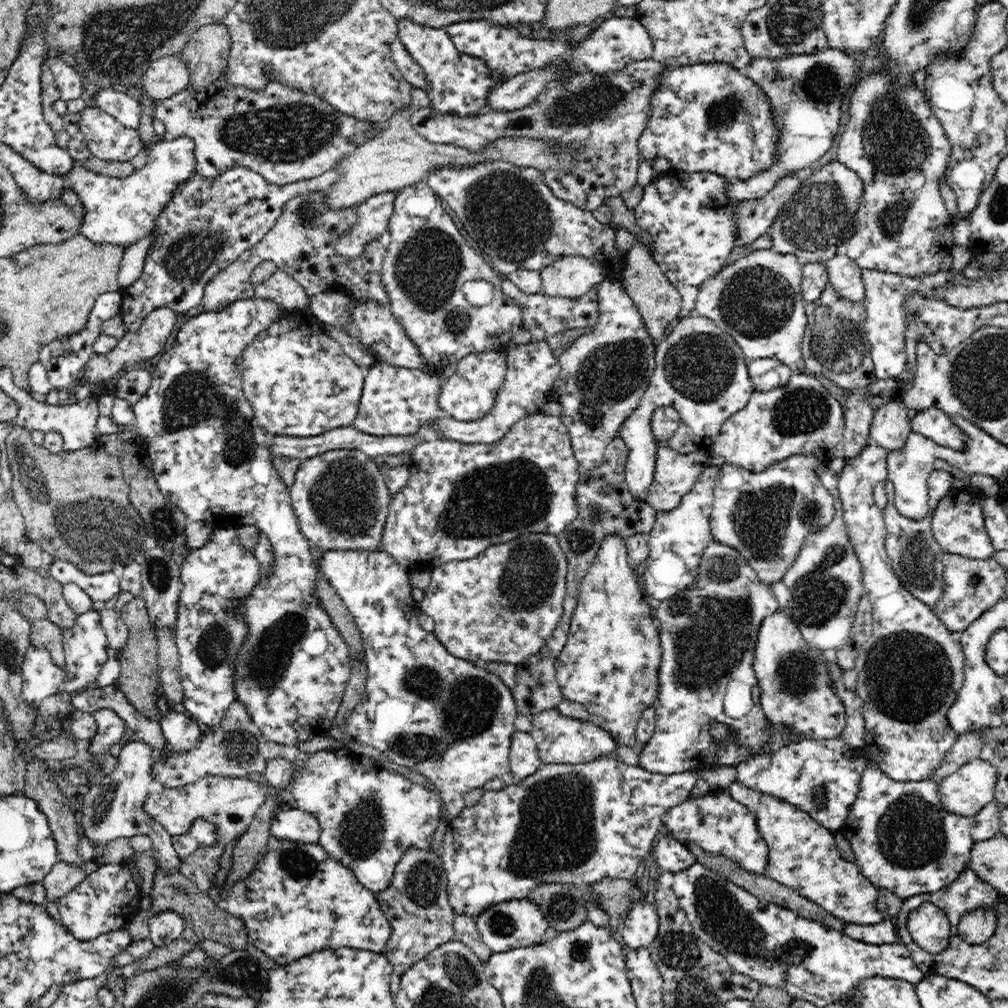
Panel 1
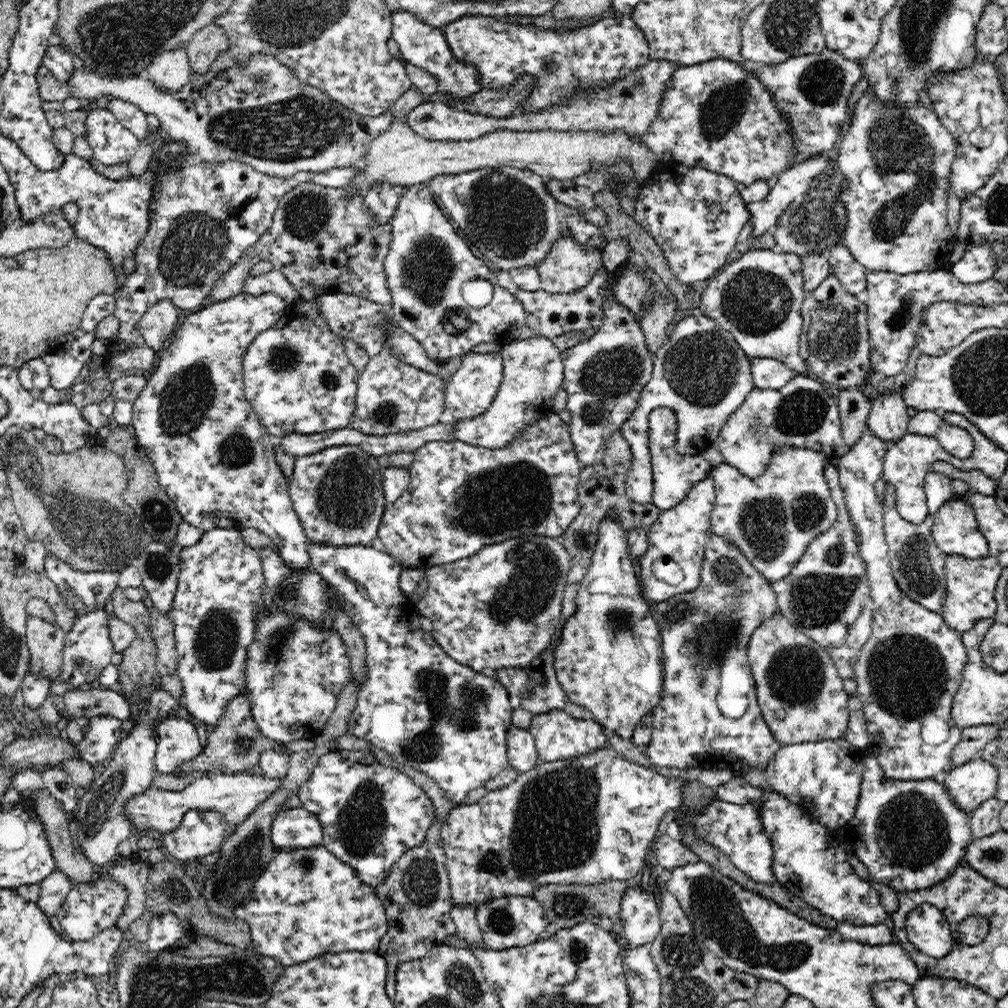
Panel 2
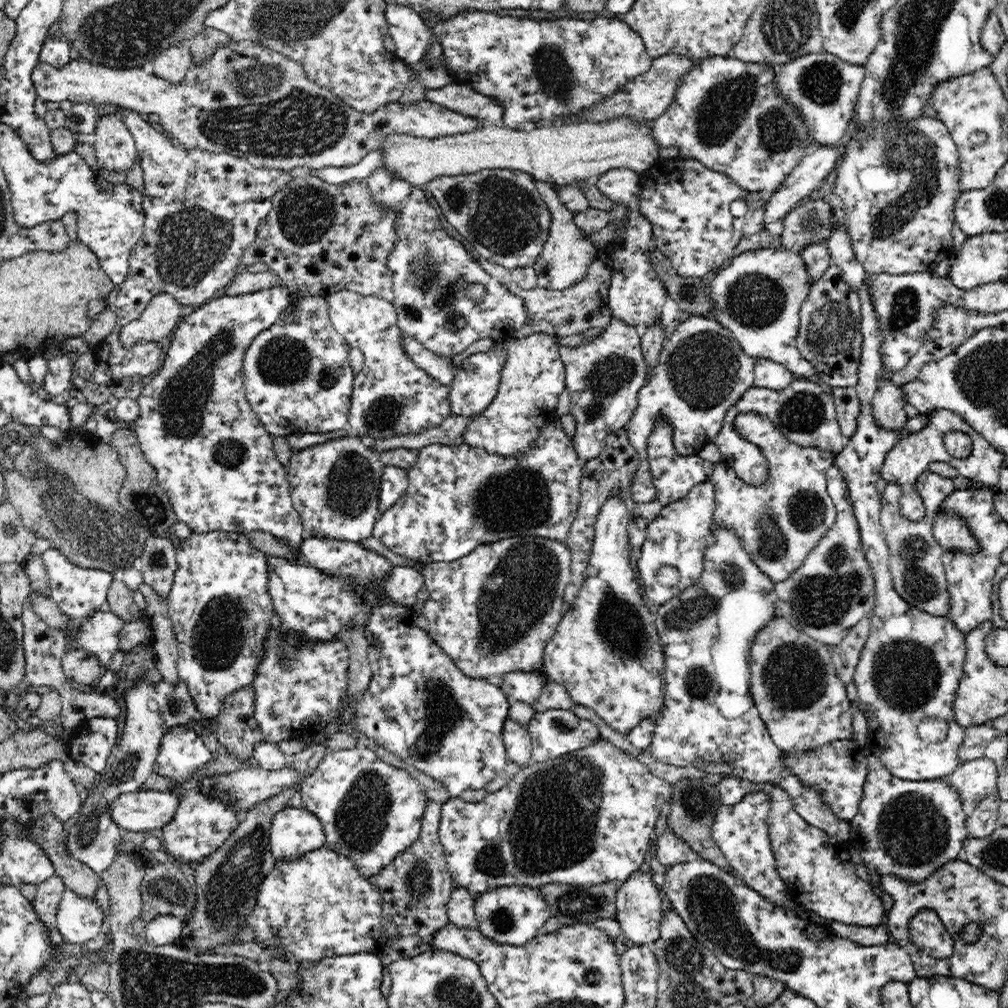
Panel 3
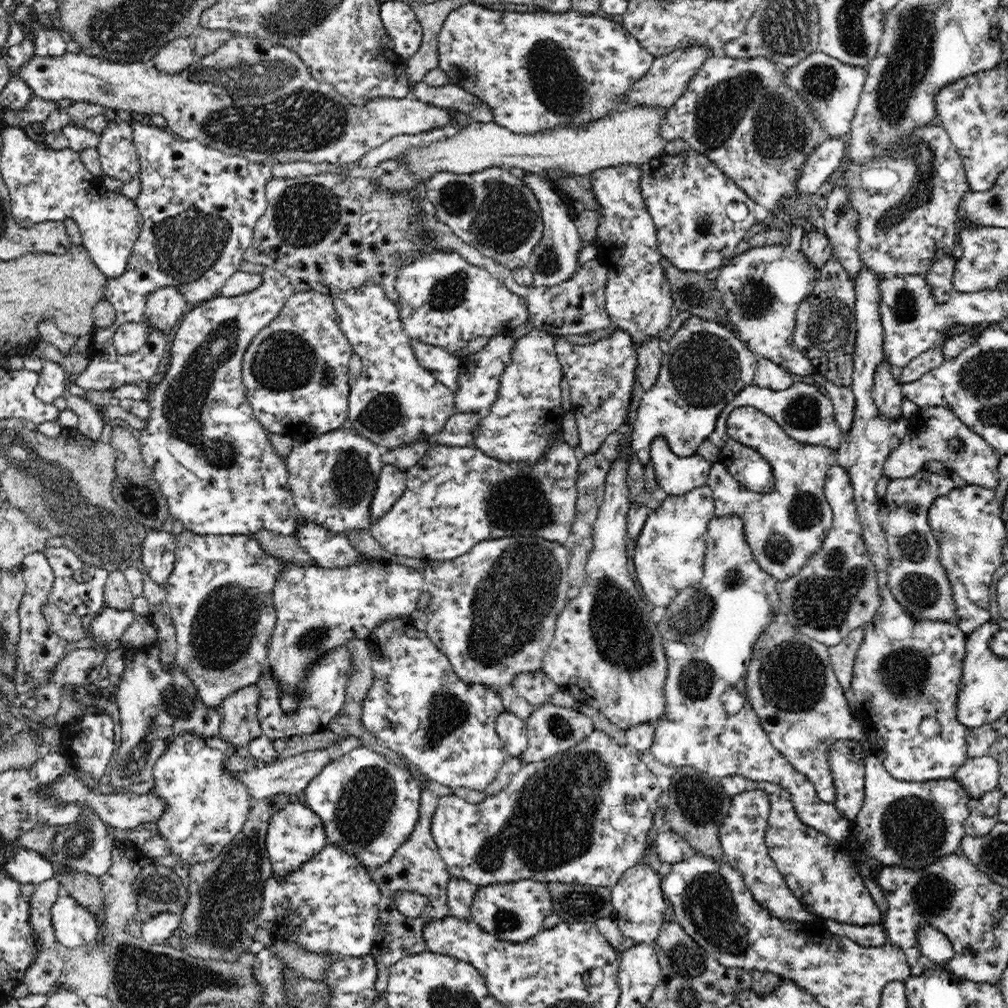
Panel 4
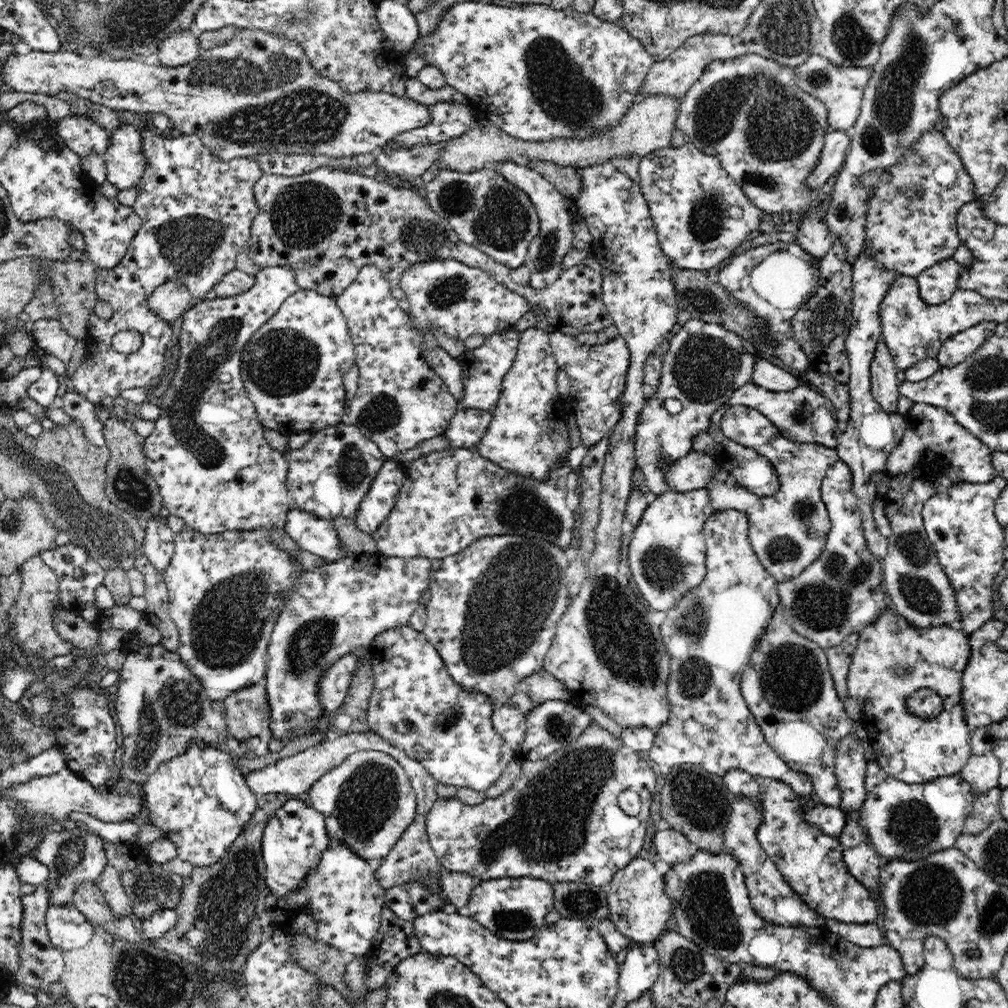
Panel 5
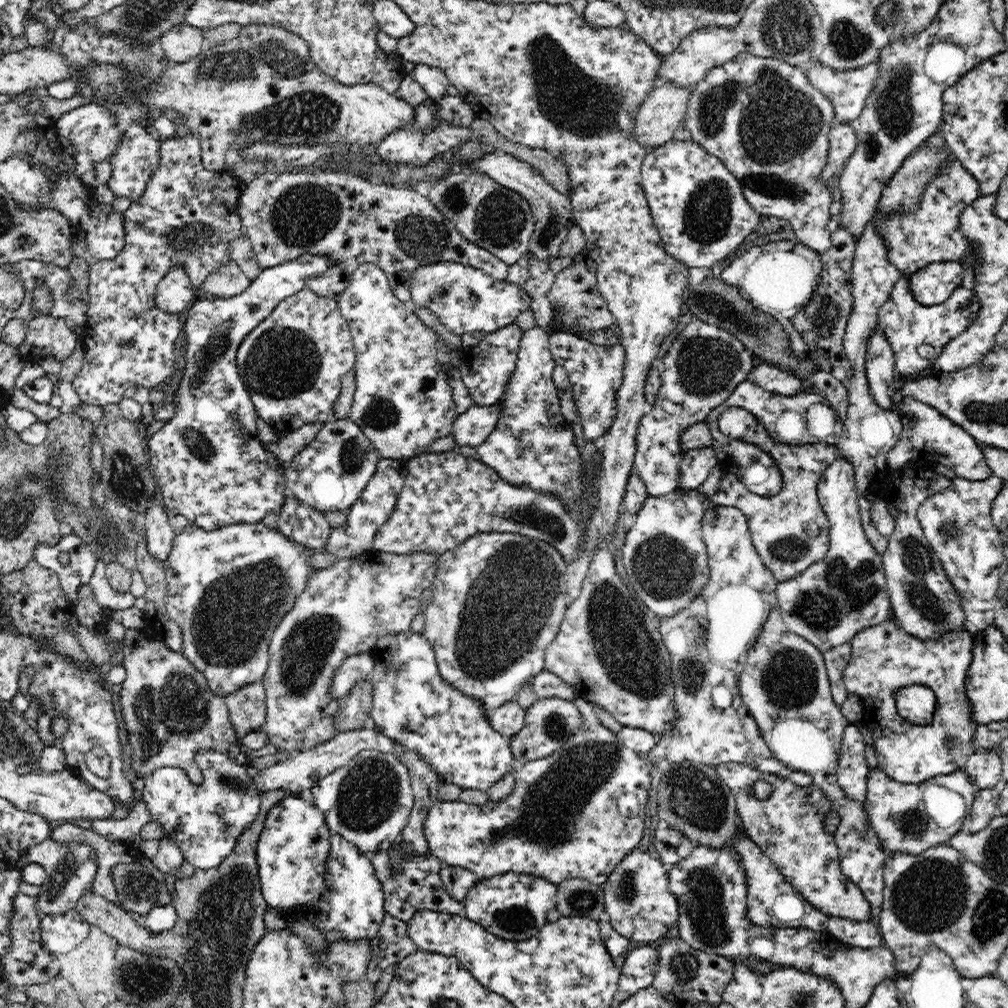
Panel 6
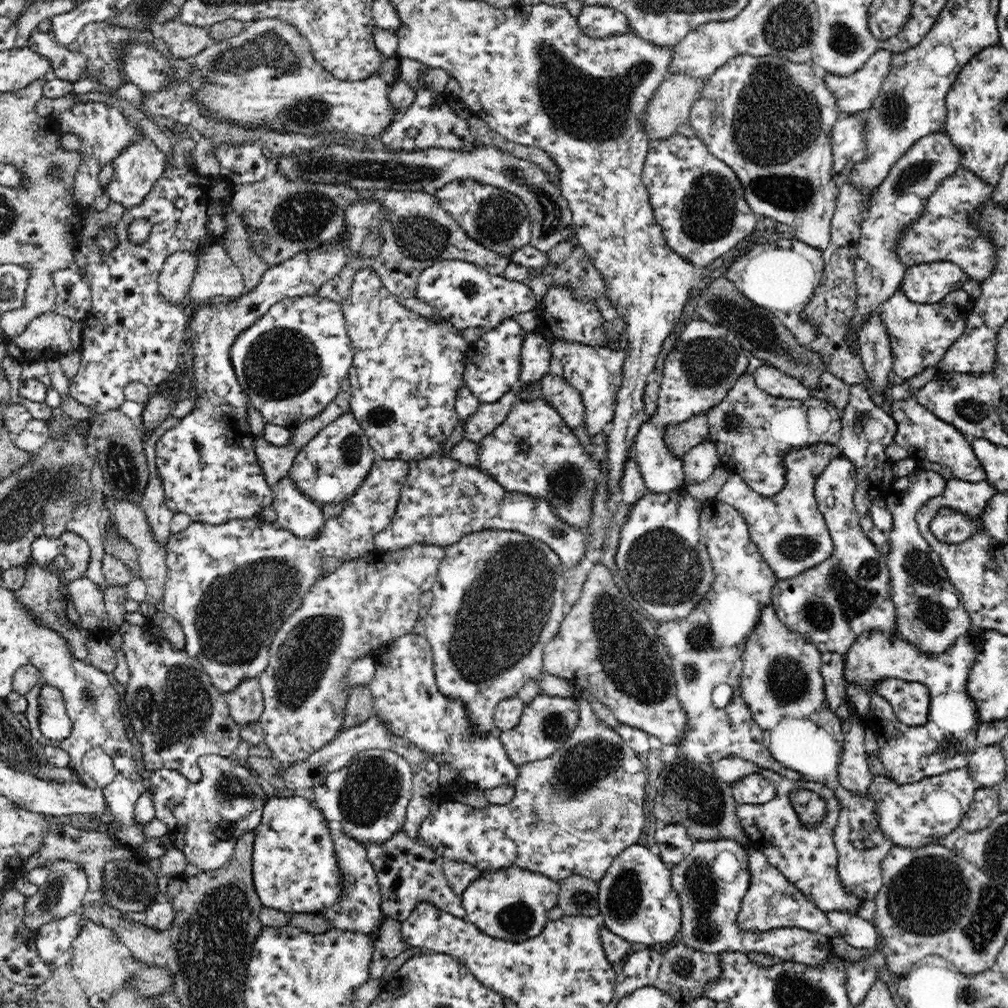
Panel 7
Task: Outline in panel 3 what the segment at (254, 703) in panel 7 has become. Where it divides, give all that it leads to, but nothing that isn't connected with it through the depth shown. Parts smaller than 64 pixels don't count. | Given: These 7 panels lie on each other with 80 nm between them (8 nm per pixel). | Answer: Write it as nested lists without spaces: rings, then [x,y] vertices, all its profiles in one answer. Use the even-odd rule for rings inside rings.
[[[241,688],[226,698],[214,730],[226,752],[244,761],[253,756],[255,746],[266,742],[254,710],[254,690]]]

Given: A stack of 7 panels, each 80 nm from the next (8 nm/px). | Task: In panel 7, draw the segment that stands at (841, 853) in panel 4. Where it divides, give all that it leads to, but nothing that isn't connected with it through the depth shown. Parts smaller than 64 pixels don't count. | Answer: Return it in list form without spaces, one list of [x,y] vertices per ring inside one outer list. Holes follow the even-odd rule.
[[[726,758],[711,764],[715,773],[724,782],[732,786],[747,774],[761,773],[774,783],[776,792],[772,800],[766,804],[749,804],[744,801],[736,806],[737,815],[742,822],[742,828],[746,831],[750,844],[766,855],[769,864],[777,868],[794,886],[803,892],[815,907],[828,912],[846,912],[858,914],[860,900],[856,893],[850,892],[842,885],[841,877],[837,871],[839,856],[835,847],[834,828],[838,822],[840,804],[835,798],[834,791],[824,787],[822,783],[812,781],[792,780],[777,772],[762,770],[748,760],[738,758]],[[808,789],[814,791],[818,798],[826,803],[826,816],[824,820],[815,825],[806,825],[800,819],[800,813],[792,805],[792,792]]]

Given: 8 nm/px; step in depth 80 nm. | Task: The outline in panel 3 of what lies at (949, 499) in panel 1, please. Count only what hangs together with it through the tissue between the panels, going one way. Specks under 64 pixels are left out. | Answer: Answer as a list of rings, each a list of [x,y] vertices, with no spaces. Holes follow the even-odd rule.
[[[944,510],[936,514],[933,535],[935,542],[944,550],[962,551],[967,555],[981,552],[980,541],[970,529],[968,521],[955,510]]]

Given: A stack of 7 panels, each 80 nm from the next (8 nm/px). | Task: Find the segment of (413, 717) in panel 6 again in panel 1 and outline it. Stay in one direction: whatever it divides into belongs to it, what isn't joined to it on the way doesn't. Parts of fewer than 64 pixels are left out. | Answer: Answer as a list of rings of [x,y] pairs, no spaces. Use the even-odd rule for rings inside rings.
[[[324,551],[320,562],[318,562],[318,573],[324,575],[324,579],[328,581],[344,601],[346,608],[352,613],[353,619],[359,628],[362,637],[362,648],[367,666],[367,683],[365,686],[365,694],[362,700],[348,714],[346,719],[346,728],[343,730],[348,734],[348,738],[360,740],[364,744],[370,744],[377,748],[382,756],[394,764],[408,767],[416,772],[426,776],[428,782],[434,784],[437,792],[442,800],[442,806],[445,807],[445,814],[450,819],[456,818],[464,808],[463,796],[466,792],[474,790],[474,788],[483,787],[486,782],[511,772],[509,767],[509,750],[513,732],[517,730],[515,720],[517,718],[517,701],[514,700],[513,692],[508,685],[496,676],[494,673],[486,671],[478,667],[473,661],[466,660],[462,657],[456,657],[453,653],[448,652],[444,644],[437,639],[437,636],[431,631],[428,632],[418,624],[415,614],[420,611],[419,603],[412,599],[412,585],[410,584],[410,573],[400,567],[394,558],[386,551]]]

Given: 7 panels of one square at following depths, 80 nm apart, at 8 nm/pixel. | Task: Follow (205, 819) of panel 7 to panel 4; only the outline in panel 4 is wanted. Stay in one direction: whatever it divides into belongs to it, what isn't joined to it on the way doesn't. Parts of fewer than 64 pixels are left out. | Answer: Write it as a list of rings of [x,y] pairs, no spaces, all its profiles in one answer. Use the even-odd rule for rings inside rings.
[[[184,732],[170,738],[166,752],[158,757],[154,764],[154,788],[151,793],[165,798],[165,811],[156,821],[157,829],[159,834],[169,842],[170,852],[178,854],[183,863],[198,864],[218,856],[234,840],[247,820],[254,800],[250,799],[246,785],[240,783],[234,774],[224,767],[227,757],[227,752],[210,748],[206,745],[205,739],[200,736],[192,732]]]

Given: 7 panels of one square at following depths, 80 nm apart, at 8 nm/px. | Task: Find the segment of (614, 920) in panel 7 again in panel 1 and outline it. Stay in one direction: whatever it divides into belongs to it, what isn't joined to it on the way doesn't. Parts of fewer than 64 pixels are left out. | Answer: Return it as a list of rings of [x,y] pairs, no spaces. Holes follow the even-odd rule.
[[[651,899],[633,900],[624,918],[622,940],[634,950],[649,948],[659,931],[658,913]]]

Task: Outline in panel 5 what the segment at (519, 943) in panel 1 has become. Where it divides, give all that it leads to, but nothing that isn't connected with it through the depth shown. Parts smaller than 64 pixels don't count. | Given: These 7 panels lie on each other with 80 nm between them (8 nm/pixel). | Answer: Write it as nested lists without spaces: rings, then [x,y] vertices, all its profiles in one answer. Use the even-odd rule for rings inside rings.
[[[532,877],[478,882],[472,889],[466,911],[469,917],[496,937],[514,942],[532,939],[546,926],[545,918],[550,912],[555,912],[552,884]]]

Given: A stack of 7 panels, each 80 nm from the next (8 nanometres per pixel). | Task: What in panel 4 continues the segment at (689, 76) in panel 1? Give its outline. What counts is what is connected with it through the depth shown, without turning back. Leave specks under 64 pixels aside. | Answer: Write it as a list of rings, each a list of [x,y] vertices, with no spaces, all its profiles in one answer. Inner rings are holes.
[[[717,53],[704,60],[686,92],[667,109],[658,134],[668,142],[682,138],[692,151],[704,155],[729,179],[732,179],[754,202],[772,211],[782,198],[799,195],[796,178],[804,162],[820,146],[823,139],[818,117],[802,96],[787,84],[787,68],[764,57],[739,59]]]

